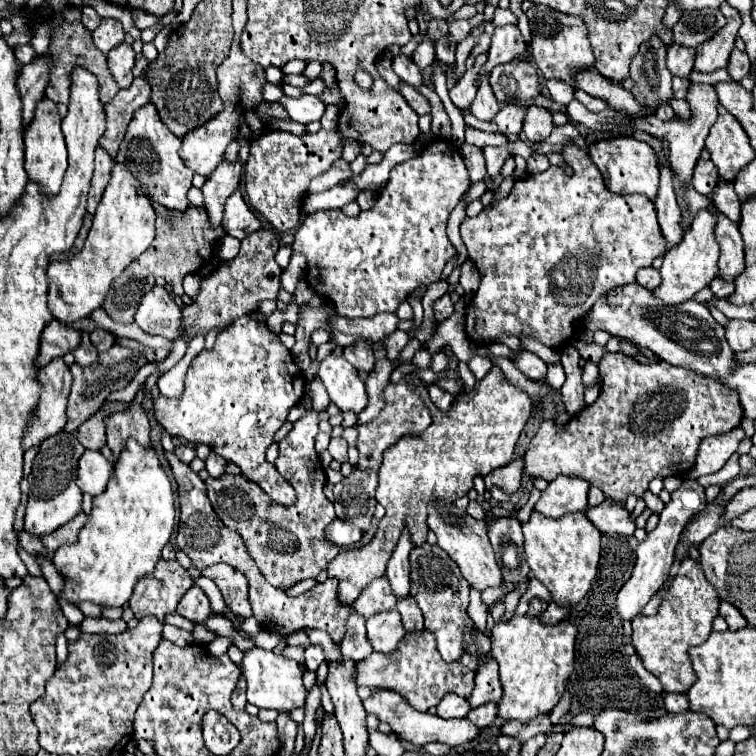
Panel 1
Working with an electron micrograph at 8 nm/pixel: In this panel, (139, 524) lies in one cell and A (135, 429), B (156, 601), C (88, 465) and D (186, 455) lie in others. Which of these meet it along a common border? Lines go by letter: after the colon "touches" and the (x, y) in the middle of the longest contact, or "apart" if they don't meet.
A: touches (135, 441)
B: touches (142, 579)
C: touches (109, 482)
D: apart

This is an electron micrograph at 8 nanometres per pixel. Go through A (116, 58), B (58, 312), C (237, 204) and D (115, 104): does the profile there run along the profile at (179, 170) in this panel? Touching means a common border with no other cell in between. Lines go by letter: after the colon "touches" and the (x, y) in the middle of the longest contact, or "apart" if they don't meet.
A: apart
B: touches (135, 179)
C: apart
D: touches (127, 127)

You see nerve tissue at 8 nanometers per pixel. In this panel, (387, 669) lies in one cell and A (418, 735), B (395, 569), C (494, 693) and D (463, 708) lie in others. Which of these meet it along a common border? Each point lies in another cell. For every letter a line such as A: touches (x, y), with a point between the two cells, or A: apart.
A: touches (403, 697)
B: apart
C: touches (474, 685)
D: touches (451, 692)

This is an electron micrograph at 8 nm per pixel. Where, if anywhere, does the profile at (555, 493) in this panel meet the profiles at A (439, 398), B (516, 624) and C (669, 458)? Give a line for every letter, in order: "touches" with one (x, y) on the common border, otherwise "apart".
A: apart
B: apart
C: touches (572, 478)

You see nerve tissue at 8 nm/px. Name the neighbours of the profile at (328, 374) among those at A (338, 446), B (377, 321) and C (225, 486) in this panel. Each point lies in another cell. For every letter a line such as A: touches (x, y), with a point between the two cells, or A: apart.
A: apart
B: touches (321, 361)
C: touches (325, 388)

